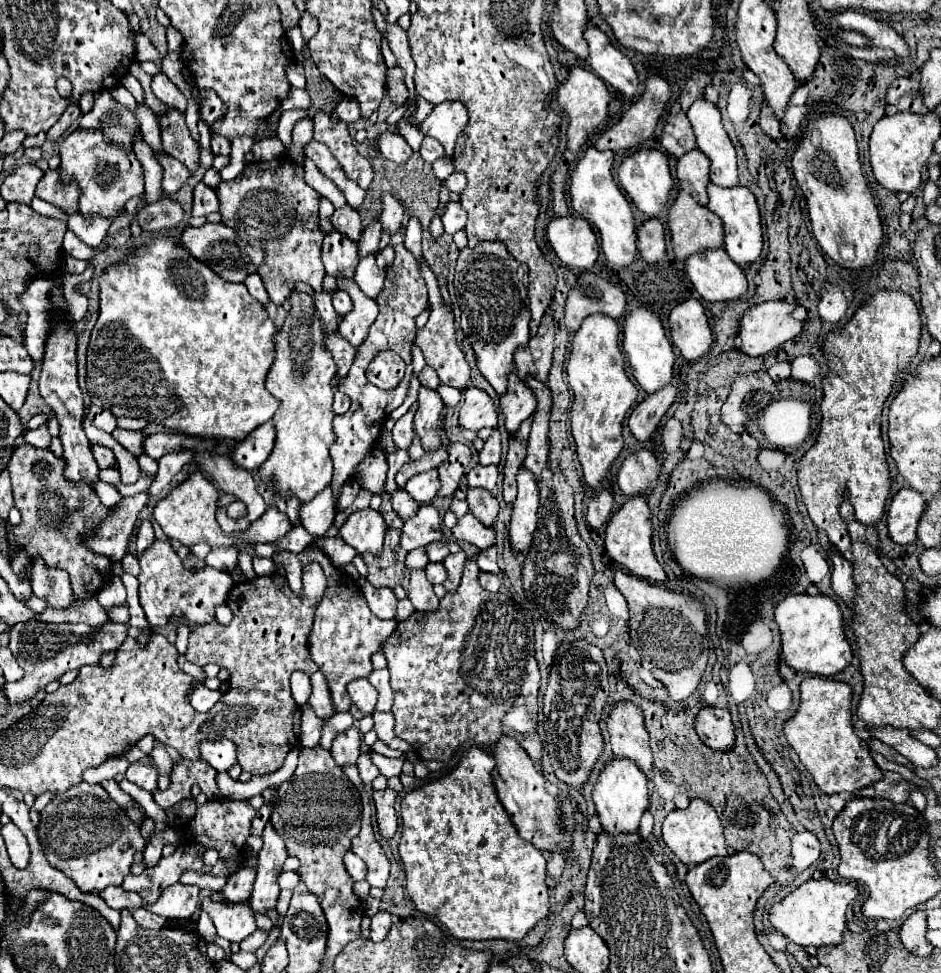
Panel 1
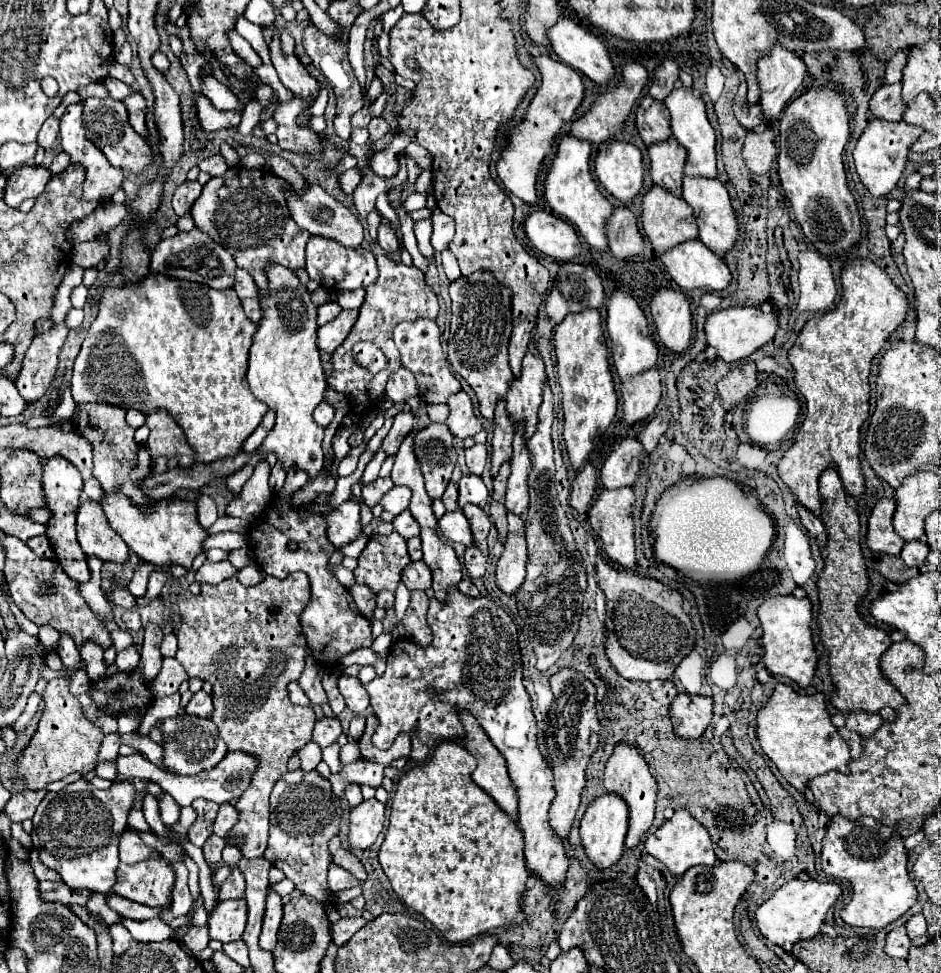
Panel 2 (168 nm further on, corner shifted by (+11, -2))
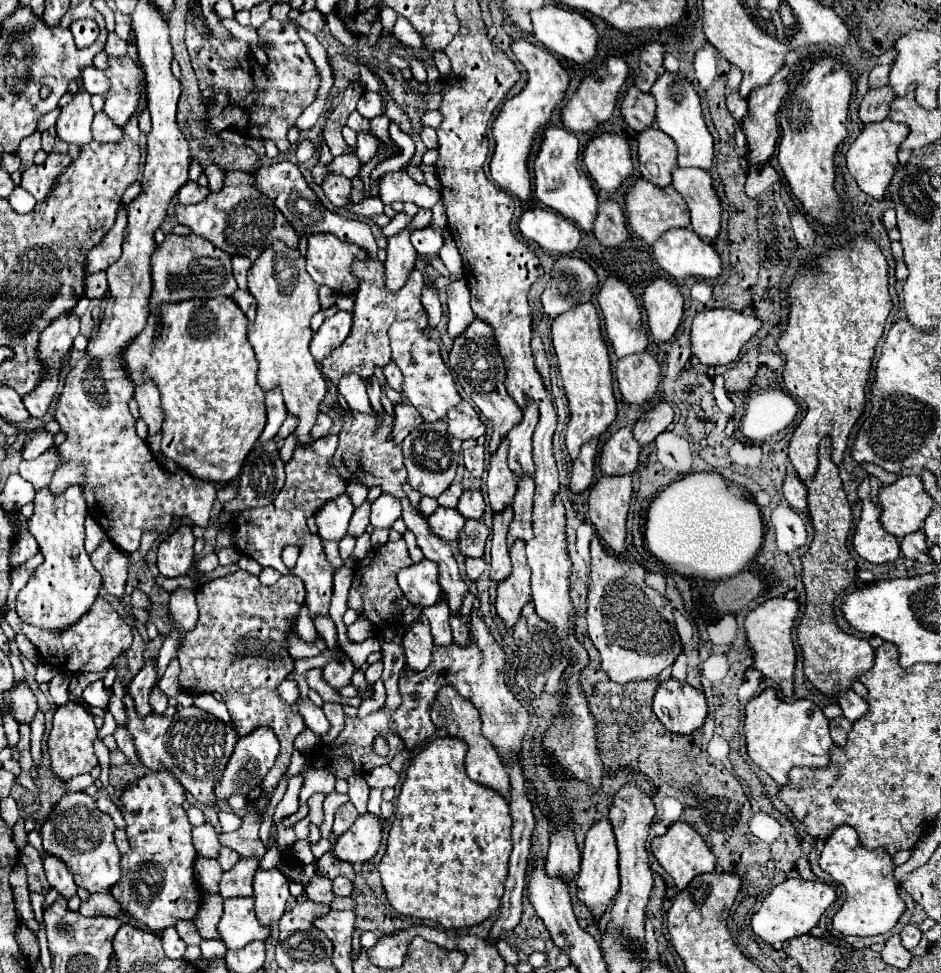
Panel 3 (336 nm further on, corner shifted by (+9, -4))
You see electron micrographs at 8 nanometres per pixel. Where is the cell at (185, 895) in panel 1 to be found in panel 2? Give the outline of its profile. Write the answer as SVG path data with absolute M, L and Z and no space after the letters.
M109 894L107 904L117 914L121 914L123 918L131 918L131 920L151 920L151 918L159 918L161 912L163 912L163 908L159 908L159 906L151 908L151 906L145 906L145 904L125 900L125 898L117 896L117 894Z

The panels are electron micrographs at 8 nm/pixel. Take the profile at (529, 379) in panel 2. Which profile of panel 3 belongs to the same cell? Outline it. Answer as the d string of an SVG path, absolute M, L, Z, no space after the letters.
M529 404L523 410L523 420L519 426L515 426L509 434L509 468L513 470L513 474L517 478L521 476L533 476L535 474L535 466L533 466L533 458L531 458L531 438L533 438L533 430L537 424L537 408L535 404Z

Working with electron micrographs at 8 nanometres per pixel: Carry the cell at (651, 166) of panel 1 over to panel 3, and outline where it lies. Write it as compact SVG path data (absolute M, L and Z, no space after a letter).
M597 134L583 150L583 162L597 188L615 192L631 174L633 162L629 144L617 134Z

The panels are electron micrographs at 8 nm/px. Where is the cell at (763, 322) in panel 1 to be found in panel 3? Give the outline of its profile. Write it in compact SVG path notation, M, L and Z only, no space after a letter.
M717 308L717 310L703 310L693 318L691 324L691 352L693 356L705 364L705 366L721 366L721 364L733 364L741 352L741 348L749 342L751 336L757 334L761 328L761 320L753 314L735 312L729 308Z

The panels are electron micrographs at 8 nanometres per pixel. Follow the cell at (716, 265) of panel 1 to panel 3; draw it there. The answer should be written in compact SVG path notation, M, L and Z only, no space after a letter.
M689 228L663 232L653 244L653 254L659 266L673 278L715 278L721 272L721 260L713 244L699 240Z

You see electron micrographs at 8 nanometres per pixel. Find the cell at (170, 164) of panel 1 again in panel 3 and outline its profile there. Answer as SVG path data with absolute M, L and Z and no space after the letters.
M97 112L95 114L91 132L93 132L93 140L95 142L115 142L115 140L119 140L123 136L121 128L111 124L111 120L107 120L105 112Z

